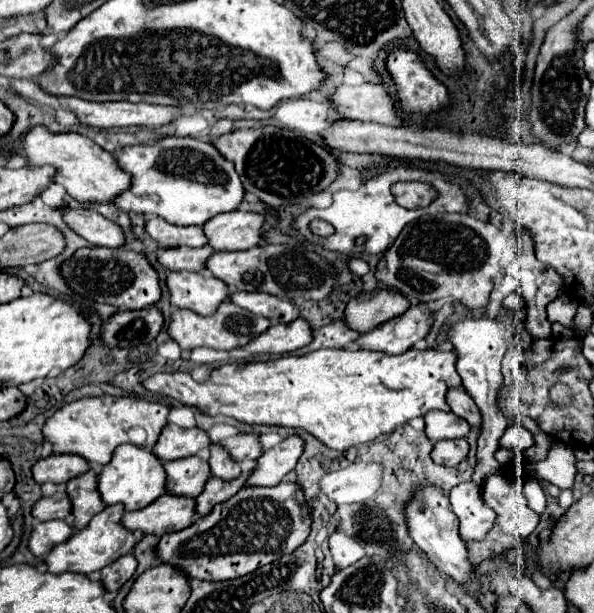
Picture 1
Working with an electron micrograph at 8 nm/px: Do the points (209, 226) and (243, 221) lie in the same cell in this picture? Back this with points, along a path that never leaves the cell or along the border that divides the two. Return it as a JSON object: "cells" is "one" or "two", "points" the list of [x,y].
{"cells":"one","points":[[219,222]]}

